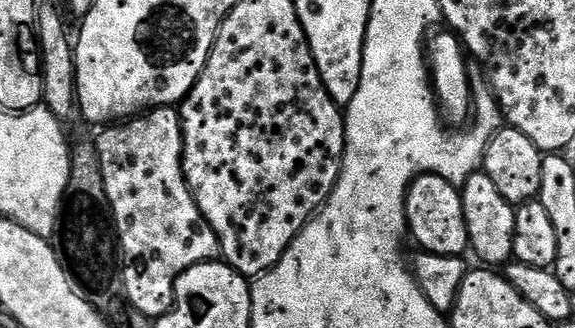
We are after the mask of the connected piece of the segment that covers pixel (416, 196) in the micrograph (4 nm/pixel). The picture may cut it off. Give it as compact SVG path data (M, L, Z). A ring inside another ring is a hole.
M422 175L406 190L406 225L423 252L432 255L465 256L470 251L468 225L464 221L462 192L439 175Z

